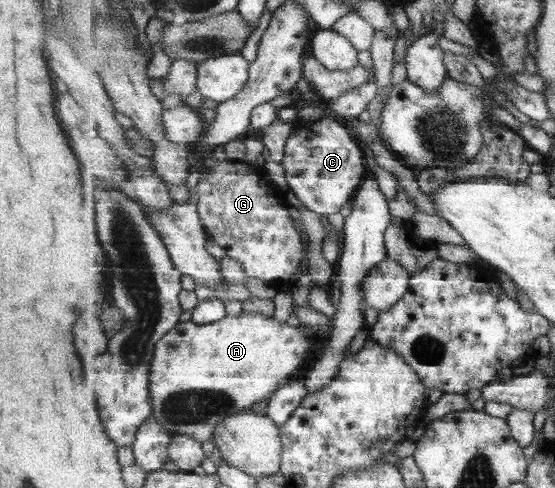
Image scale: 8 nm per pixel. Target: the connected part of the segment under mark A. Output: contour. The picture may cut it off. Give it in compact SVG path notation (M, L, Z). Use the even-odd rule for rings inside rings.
M241 313L239 317L225 317L215 323L198 324L192 319L179 322L160 342L157 342L156 352L152 363L152 375L150 376L150 390L154 403L154 413L162 426L171 430L174 435L190 435L193 439L205 443L212 439L216 433L216 427L228 417L233 417L246 409L251 409L255 403L261 403L270 399L281 386L284 386L305 363L307 355L311 351L311 339L305 337L301 328L293 327L286 322L279 322L275 317L265 317L257 313Z

